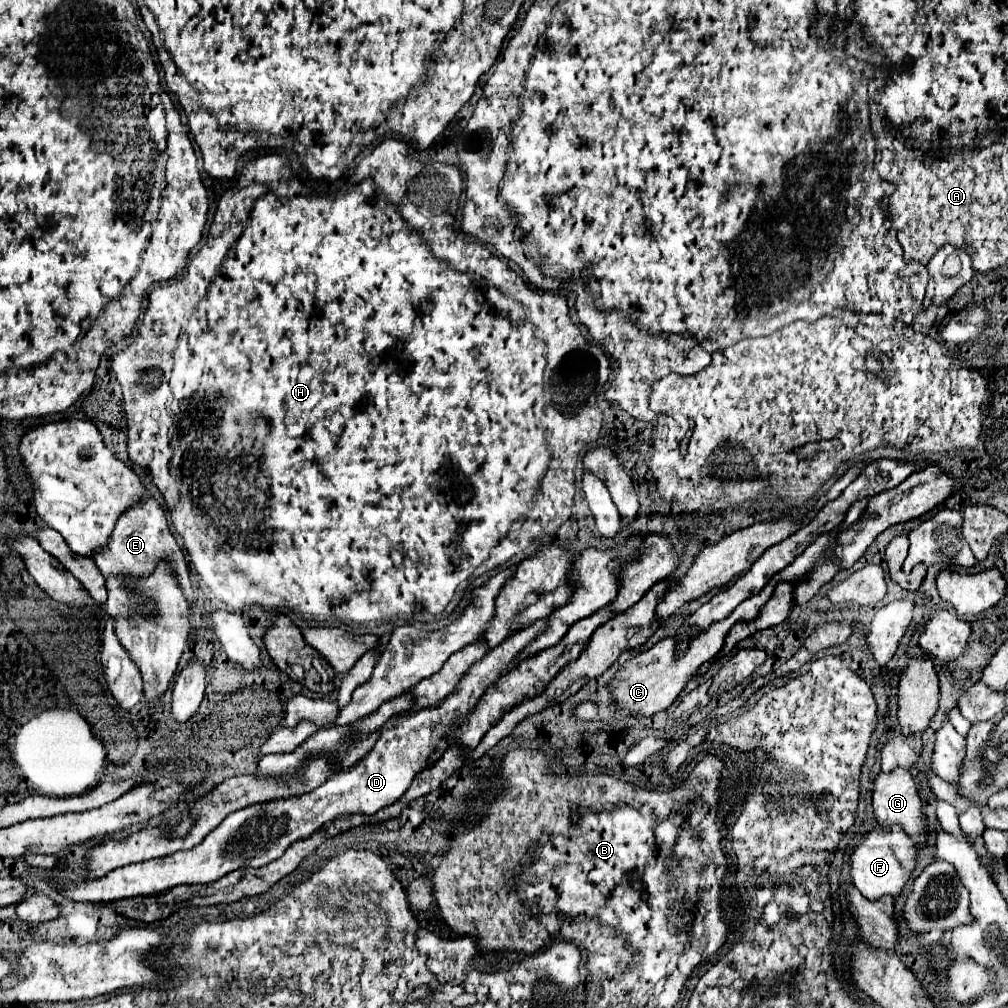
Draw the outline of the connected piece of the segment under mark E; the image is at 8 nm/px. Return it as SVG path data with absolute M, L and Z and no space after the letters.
M146 497L140 505L130 507L128 511L124 511L114 527L114 533L110 537L110 543L104 551L98 551L94 555L94 563L98 565L98 569L102 571L104 577L108 575L134 575L134 577L142 577L142 575L152 575L156 561L168 561L172 567L172 573L176 575L180 589L184 591L184 597L190 605L190 615L192 615L192 603L194 603L194 589L190 585L188 579L188 565L184 559L184 553L180 549L180 545L176 543L174 535L168 529L166 523L166 515L162 511L162 507L158 505L156 499Z

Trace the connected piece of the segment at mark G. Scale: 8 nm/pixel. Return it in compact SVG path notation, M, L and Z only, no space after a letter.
M896 769L892 773L880 773L874 781L874 795L872 795L872 807L878 825L890 827L890 825L900 825L906 835L914 841L916 847L924 847L928 839L928 821L922 811L922 801L918 797L916 783L912 775L906 769Z

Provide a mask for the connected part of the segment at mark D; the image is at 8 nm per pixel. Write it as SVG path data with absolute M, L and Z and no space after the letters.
M540 619L532 623L528 629L514 633L496 649L492 649L486 655L486 659L476 663L476 667L472 667L472 671L468 671L468 675L460 679L456 695L448 695L448 699L444 699L444 703L436 707L438 711L434 707L428 707L428 711L416 711L416 715L400 719L396 727L384 725L384 731L380 731L376 747L372 747L372 751L368 751L368 755L364 755L364 759L360 759L360 763L356 763L352 771L336 773L332 779L328 779L328 783L324 783L324 787L318 787L316 791L306 795L274 799L268 803L254 803L252 807L234 811L214 831L210 831L210 835L200 845L188 851L176 851L160 859L130 863L126 867L110 871L100 879L78 883L74 887L58 887L56 891L70 901L114 902L136 895L156 895L176 885L214 883L236 869L264 867L276 861L294 841L308 839L316 829L334 821L336 817L348 813L374 815L376 811L398 801L404 795L414 775L420 773L420 769L424 769L424 765L428 763L430 755L436 749L436 743L442 737L454 741L454 721L466 717L474 709L484 691L500 679L506 667L514 663L514 657L544 629L544 625L546 621Z

